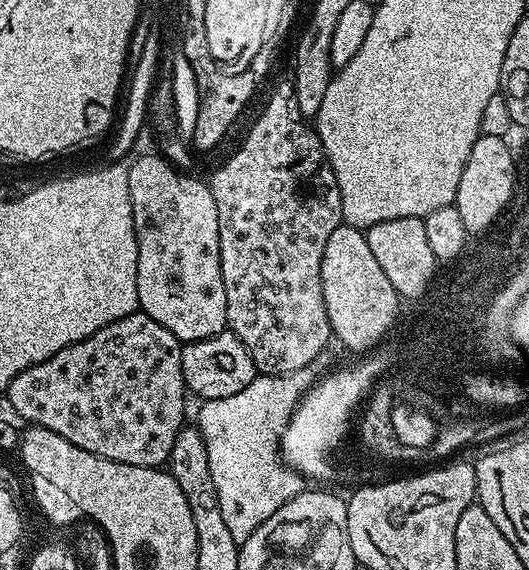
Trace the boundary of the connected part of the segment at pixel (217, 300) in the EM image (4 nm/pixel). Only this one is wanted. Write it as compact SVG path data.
M160 154L155 156L140 156L133 164L127 165L128 189L130 190L130 206L132 207L132 225L138 246L138 270L136 285L138 286L138 302L147 316L154 318L158 326L166 326L170 334L174 334L181 342L205 340L207 336L216 336L225 331L228 315L226 314L226 290L222 286L222 266L220 265L220 239L218 238L218 206L214 206L214 194L207 183L204 184L183 171L177 170Z

